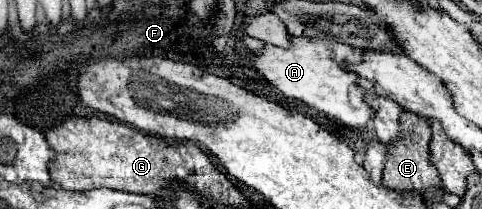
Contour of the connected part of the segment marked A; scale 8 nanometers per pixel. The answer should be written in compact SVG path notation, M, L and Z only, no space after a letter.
M292 36L290 48L264 44L264 48L256 50L250 58L250 68L284 96L300 100L329 118L344 122L341 123L343 126L357 128L368 126L372 122L374 112L370 112L370 106L366 106L364 102L366 92L354 84L358 76L342 70L340 62L358 62L358 54L360 52L356 52L352 46L340 44L338 40Z

